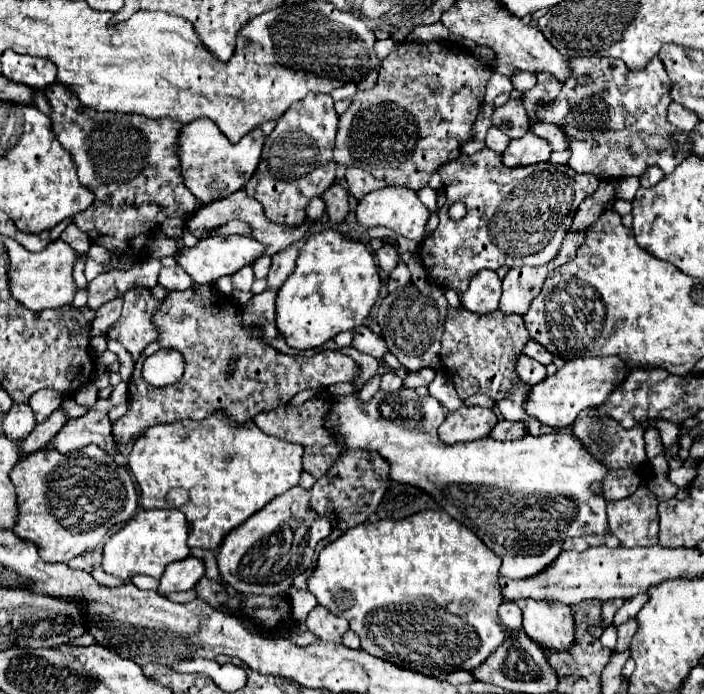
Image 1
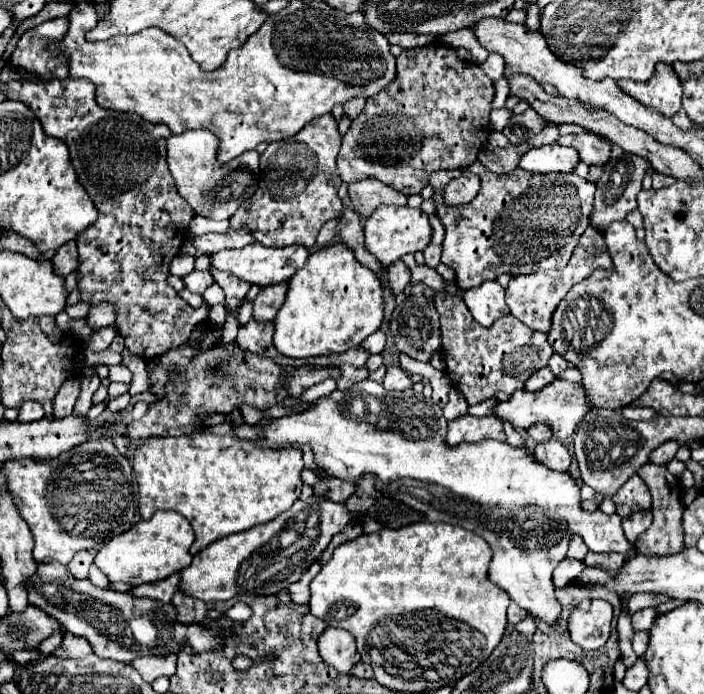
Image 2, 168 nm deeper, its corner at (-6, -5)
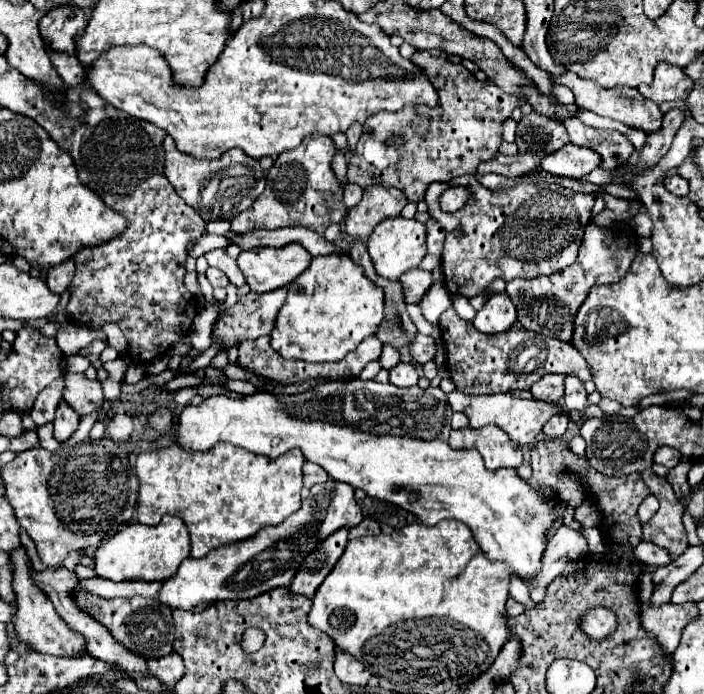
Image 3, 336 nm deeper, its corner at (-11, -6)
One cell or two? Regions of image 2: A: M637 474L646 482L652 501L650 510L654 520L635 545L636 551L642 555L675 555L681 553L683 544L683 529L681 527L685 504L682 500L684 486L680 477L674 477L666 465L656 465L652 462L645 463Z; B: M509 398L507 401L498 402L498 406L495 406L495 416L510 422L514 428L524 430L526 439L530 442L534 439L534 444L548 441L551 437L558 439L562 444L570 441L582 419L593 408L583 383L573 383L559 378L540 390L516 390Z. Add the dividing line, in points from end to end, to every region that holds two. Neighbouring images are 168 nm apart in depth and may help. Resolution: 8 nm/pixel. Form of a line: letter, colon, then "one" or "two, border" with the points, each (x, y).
A: one
B: two, border (524, 431), (535, 422), (543, 422), (550, 429), (553, 436)

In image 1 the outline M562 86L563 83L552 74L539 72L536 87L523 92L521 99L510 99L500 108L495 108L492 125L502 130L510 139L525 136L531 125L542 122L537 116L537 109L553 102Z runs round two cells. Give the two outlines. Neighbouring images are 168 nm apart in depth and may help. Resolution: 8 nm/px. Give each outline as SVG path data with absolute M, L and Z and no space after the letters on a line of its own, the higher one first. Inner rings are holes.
M539 72L537 75L536 87L523 92L521 97L524 109L528 113L530 125L541 123L541 118L537 116L537 109L544 107L555 99L560 93L563 83L560 83L552 74Z
M510 99L500 108L496 107L491 122L510 139L525 136L531 129L522 99Z

